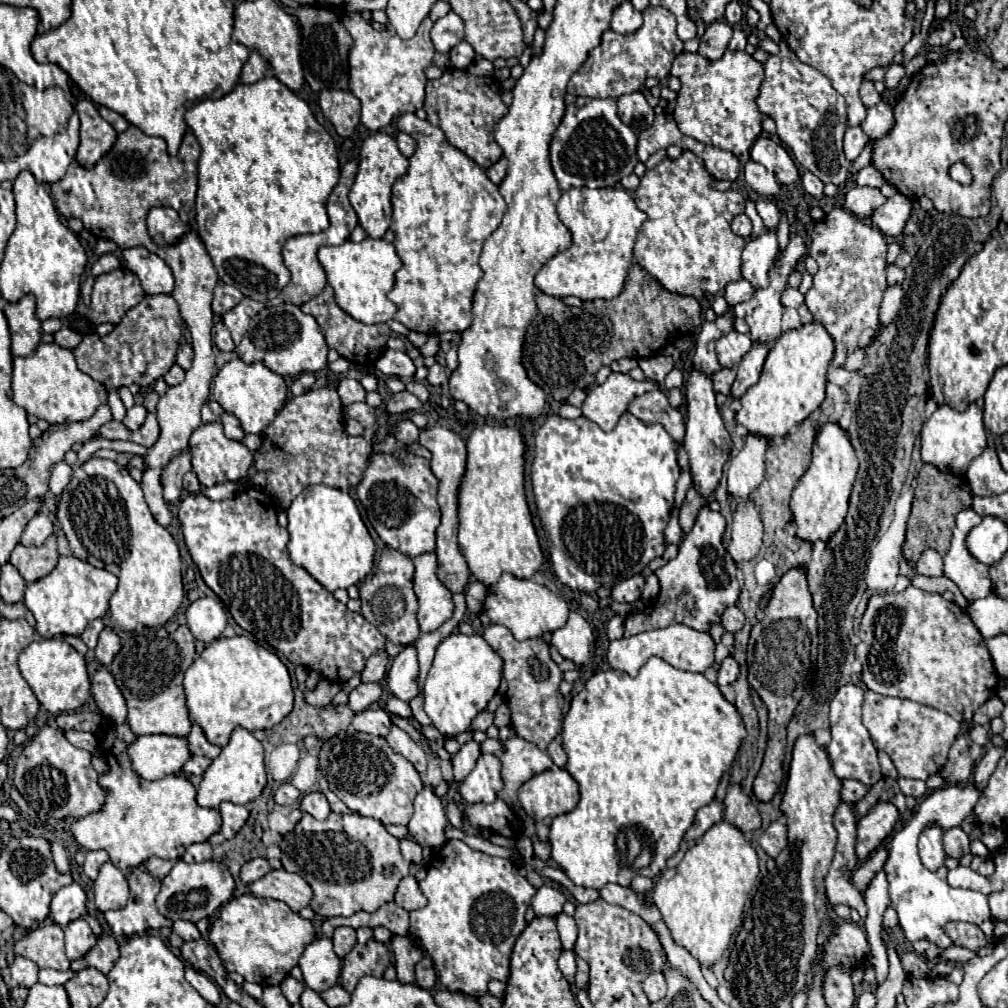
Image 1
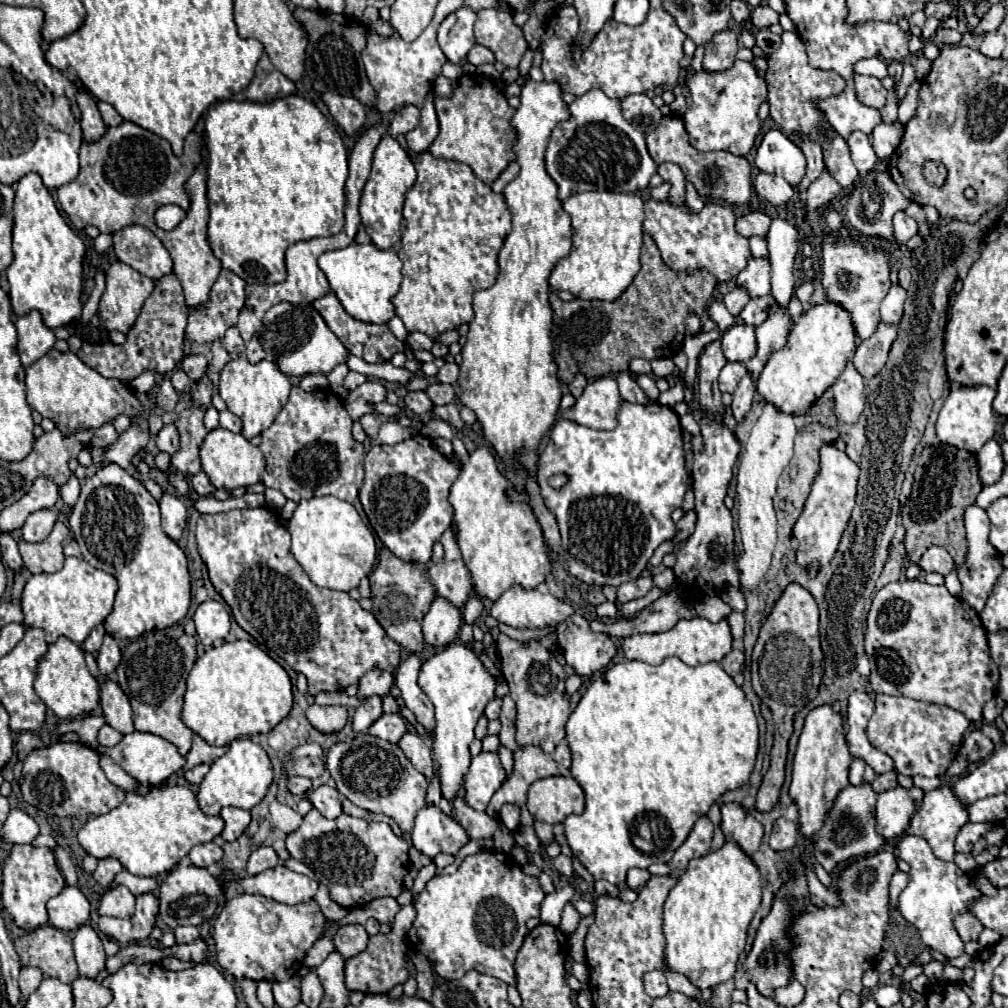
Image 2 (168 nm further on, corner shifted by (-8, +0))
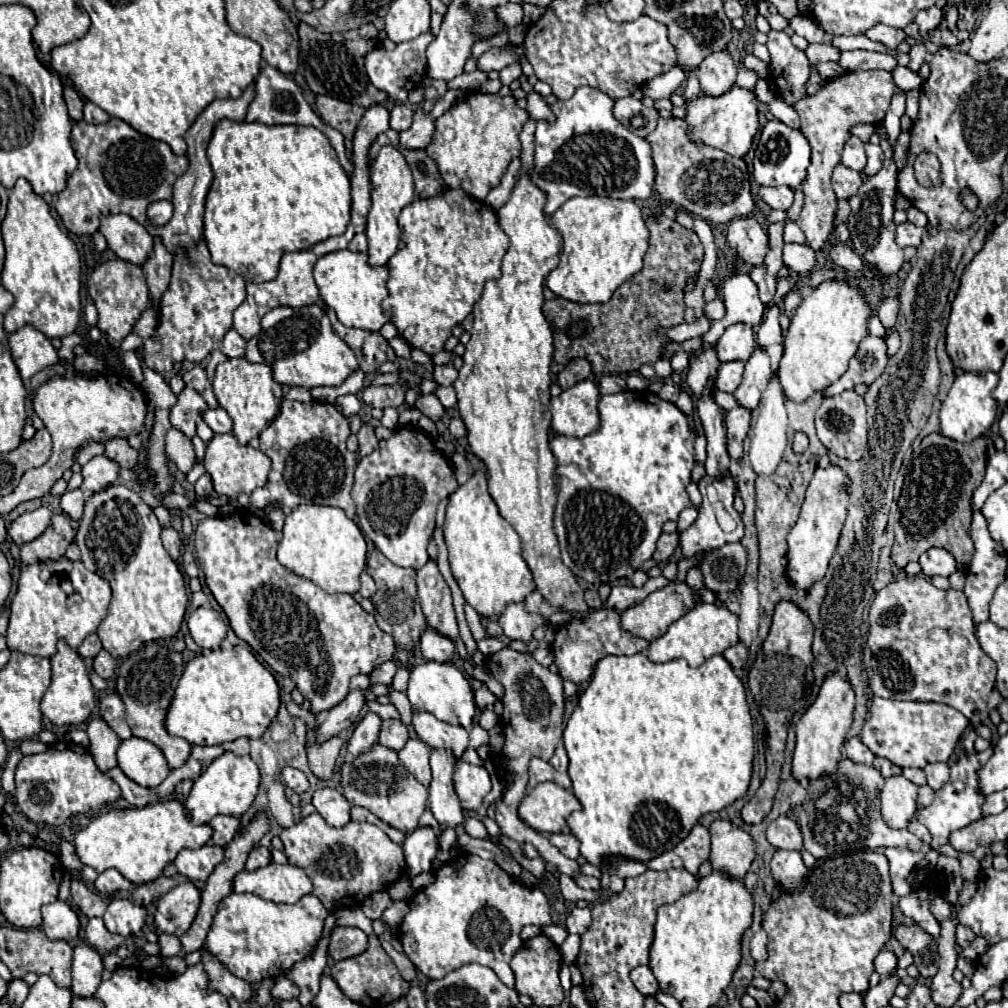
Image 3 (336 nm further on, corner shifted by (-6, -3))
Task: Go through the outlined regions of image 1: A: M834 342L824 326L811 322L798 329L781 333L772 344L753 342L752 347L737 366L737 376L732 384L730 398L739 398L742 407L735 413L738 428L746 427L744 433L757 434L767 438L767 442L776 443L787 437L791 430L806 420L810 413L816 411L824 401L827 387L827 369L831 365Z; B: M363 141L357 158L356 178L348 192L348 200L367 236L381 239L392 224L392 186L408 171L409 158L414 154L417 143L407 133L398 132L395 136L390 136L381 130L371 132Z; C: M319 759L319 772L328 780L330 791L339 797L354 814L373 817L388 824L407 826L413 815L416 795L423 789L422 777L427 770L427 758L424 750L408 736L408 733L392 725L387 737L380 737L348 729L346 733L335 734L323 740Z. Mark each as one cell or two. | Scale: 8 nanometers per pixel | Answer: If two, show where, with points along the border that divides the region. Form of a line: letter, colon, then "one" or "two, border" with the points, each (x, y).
A: two, border (771, 344), (768, 347), (758, 380), (739, 398)
B: two, border (395, 136), (397, 148), (408, 158)
C: two, border (385, 738), (387, 744), (402, 755), (421, 777)

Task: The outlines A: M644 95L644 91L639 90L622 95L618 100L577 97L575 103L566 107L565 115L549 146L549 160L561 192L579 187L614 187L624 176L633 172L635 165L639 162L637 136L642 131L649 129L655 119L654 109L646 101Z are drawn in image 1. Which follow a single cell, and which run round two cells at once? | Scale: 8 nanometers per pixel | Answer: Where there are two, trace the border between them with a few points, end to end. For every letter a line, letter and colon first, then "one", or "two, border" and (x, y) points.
A: two, border (617, 100), (617, 116), (638, 134)

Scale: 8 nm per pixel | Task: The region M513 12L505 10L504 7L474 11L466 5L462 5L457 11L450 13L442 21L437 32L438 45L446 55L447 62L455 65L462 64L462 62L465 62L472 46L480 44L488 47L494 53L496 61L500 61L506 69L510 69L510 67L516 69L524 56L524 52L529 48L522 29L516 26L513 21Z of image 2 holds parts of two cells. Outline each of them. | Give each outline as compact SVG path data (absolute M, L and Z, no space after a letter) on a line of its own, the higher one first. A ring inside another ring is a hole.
M462 5L442 21L438 28L437 41L447 62L455 65L465 62L472 46L476 44L473 33L476 21L477 11L466 5Z
M504 7L479 9L473 28L476 44L488 47L506 69L516 69L529 49L522 29L513 21L513 12Z

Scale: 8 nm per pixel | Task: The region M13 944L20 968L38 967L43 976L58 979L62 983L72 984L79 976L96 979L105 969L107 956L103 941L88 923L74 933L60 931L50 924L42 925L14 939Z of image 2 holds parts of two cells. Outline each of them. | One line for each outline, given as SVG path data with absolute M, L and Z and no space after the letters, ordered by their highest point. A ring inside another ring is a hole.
M88 923L72 933L73 951L78 964L78 974L88 979L96 979L105 969L106 953L103 941Z
M46 924L14 939L13 944L20 968L38 967L43 976L58 979L58 981L66 984L72 984L79 977L78 964L76 964L73 951L72 933L60 931L60 929L54 928L53 925Z

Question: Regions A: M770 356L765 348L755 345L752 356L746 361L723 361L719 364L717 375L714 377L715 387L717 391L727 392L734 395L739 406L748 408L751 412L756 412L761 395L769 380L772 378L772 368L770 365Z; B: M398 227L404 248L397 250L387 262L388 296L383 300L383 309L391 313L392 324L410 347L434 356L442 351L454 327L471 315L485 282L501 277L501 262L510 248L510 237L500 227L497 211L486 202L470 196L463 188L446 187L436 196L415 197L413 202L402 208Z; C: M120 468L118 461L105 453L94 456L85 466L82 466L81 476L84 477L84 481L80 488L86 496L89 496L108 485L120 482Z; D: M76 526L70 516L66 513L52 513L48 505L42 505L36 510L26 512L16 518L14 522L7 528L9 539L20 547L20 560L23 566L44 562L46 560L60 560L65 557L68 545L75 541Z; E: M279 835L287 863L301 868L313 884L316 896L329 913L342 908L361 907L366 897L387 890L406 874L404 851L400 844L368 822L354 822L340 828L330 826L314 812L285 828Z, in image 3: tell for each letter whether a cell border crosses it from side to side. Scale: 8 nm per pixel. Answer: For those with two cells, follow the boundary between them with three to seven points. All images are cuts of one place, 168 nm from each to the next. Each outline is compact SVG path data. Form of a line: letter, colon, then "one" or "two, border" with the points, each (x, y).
A: two, border (745, 362), (741, 379), (733, 393)
B: one
C: one
D: two, border (53, 513), (49, 526), (40, 535), (19, 545)
E: one

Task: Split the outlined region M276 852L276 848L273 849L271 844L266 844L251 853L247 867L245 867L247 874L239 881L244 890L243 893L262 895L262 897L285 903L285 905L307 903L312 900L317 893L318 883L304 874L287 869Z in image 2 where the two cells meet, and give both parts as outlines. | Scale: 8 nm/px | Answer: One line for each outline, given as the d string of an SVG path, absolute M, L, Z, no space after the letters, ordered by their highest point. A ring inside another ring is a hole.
M266 844L261 848L255 849L251 853L250 858L248 858L247 876L256 876L258 873L266 871L266 869L272 869L276 865L280 865L281 859L276 854L277 849L271 846L271 844Z
M282 862L256 876L246 875L239 884L243 893L262 895L285 905L307 903L318 890L315 879L287 869Z

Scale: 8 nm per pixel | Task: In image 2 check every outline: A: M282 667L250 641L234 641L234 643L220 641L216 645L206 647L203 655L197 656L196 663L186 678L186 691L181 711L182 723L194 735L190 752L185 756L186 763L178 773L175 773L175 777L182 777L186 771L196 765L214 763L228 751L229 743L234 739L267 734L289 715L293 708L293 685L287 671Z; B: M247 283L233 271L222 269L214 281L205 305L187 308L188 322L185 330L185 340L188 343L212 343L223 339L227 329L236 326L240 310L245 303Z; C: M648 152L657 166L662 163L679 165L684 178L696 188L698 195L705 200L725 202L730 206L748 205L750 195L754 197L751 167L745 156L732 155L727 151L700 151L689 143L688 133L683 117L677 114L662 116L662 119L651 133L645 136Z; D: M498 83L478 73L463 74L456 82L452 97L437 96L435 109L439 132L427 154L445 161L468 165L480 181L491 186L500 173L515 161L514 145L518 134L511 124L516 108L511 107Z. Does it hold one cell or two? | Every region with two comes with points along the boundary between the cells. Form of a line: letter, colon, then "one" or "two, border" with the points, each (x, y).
A: two, border (194, 734), (198, 734), (209, 744), (225, 744), (228, 746)
B: one
C: one
D: one

